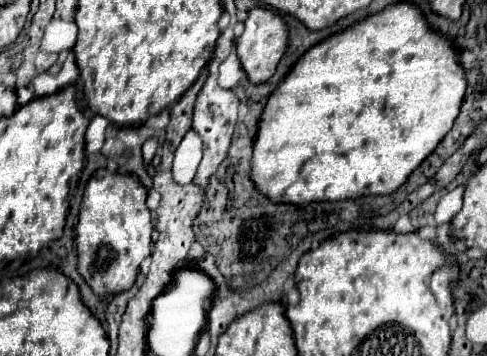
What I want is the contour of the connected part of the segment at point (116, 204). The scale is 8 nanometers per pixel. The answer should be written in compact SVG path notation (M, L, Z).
M96 170L86 184L86 192L80 204L80 216L76 226L76 250L78 250L78 272L98 296L120 294L136 282L140 262L152 252L152 224L150 210L146 208L146 188L138 178L130 174L112 174L108 170Z

